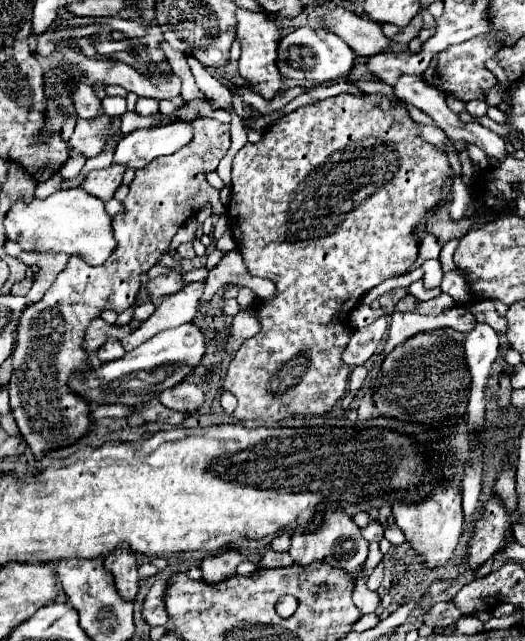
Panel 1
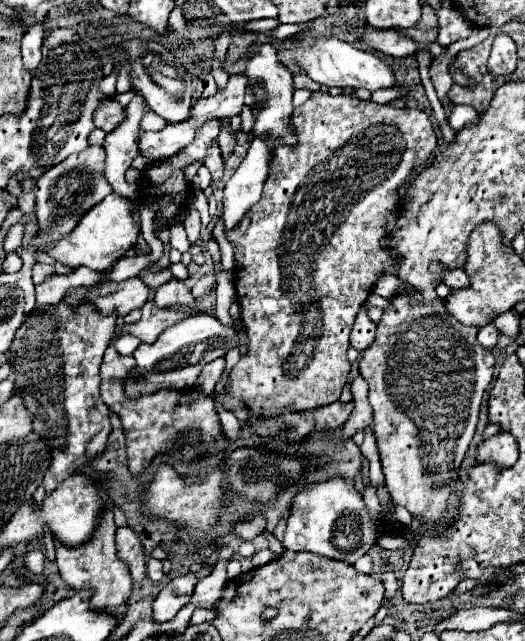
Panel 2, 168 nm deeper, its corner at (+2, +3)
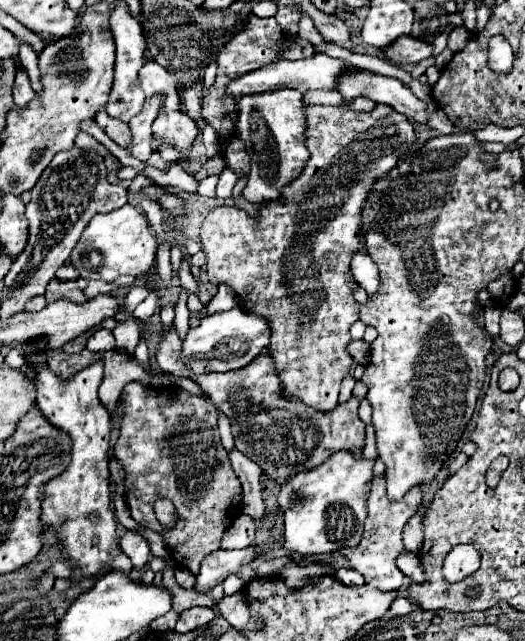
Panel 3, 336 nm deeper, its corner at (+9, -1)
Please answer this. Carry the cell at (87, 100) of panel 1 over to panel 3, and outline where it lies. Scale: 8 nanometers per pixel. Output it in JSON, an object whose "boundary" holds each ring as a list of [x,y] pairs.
{"boundary":[[[105,110],[97,112],[95,122],[97,122],[97,124],[107,132],[107,136],[109,136],[115,144],[119,144],[121,148],[125,148],[125,144],[129,144],[129,126],[127,126],[125,122],[121,122],[121,120],[117,120],[117,118],[111,118]]]}

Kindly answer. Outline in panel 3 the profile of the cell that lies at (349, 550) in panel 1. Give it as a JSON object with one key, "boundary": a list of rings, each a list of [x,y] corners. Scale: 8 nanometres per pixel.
{"boundary":[[[349,450],[331,454],[313,470],[295,474],[279,492],[279,506],[285,510],[285,550],[303,556],[317,556],[353,548],[361,540],[367,518],[367,496],[373,480],[373,464]]]}

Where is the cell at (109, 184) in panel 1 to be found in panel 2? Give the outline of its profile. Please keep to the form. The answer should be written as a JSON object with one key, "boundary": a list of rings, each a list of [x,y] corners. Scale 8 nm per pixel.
{"boundary":[[[136,94],[134,100],[126,106],[124,120],[116,126],[116,130],[108,132],[104,140],[104,150],[106,150],[104,176],[112,186],[114,194],[128,196],[130,200],[138,198],[138,188],[124,180],[124,172],[130,168],[132,160],[140,154],[136,146],[136,140],[140,136],[138,124],[146,110],[148,110],[148,104],[144,96]]]}

